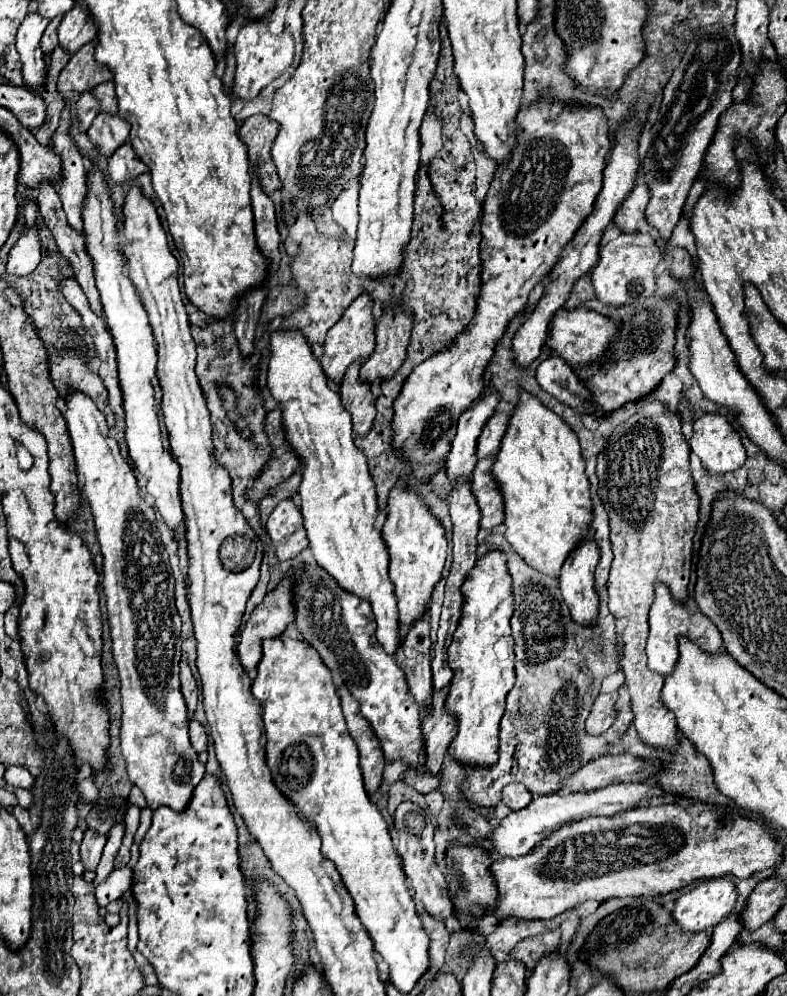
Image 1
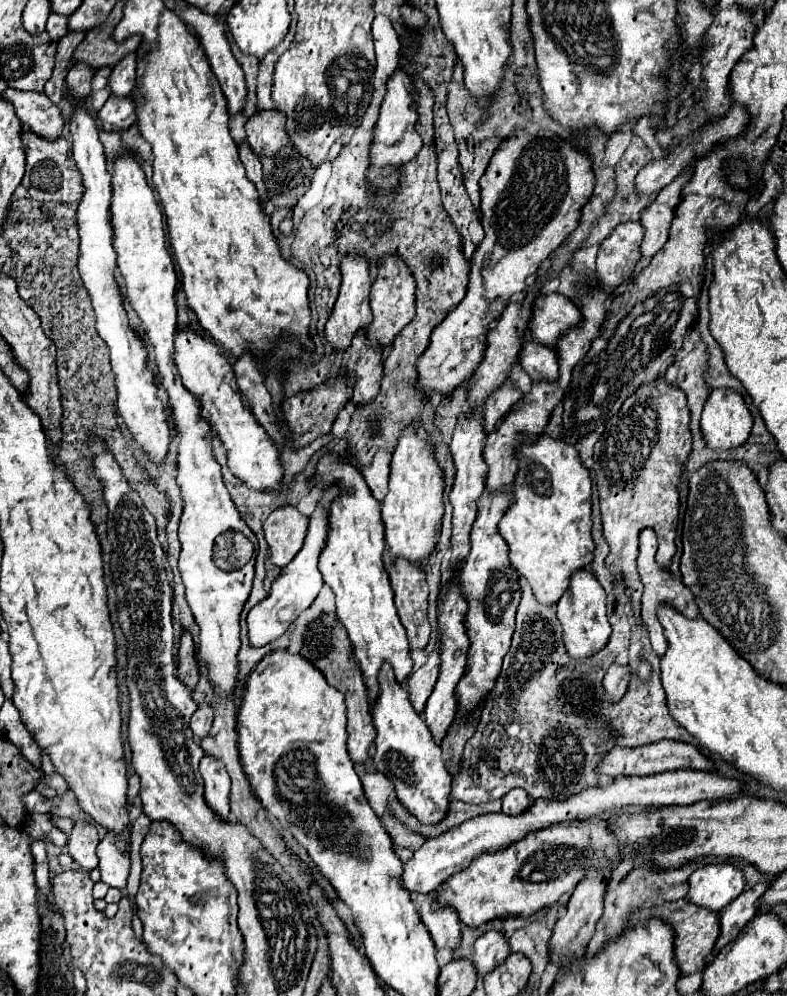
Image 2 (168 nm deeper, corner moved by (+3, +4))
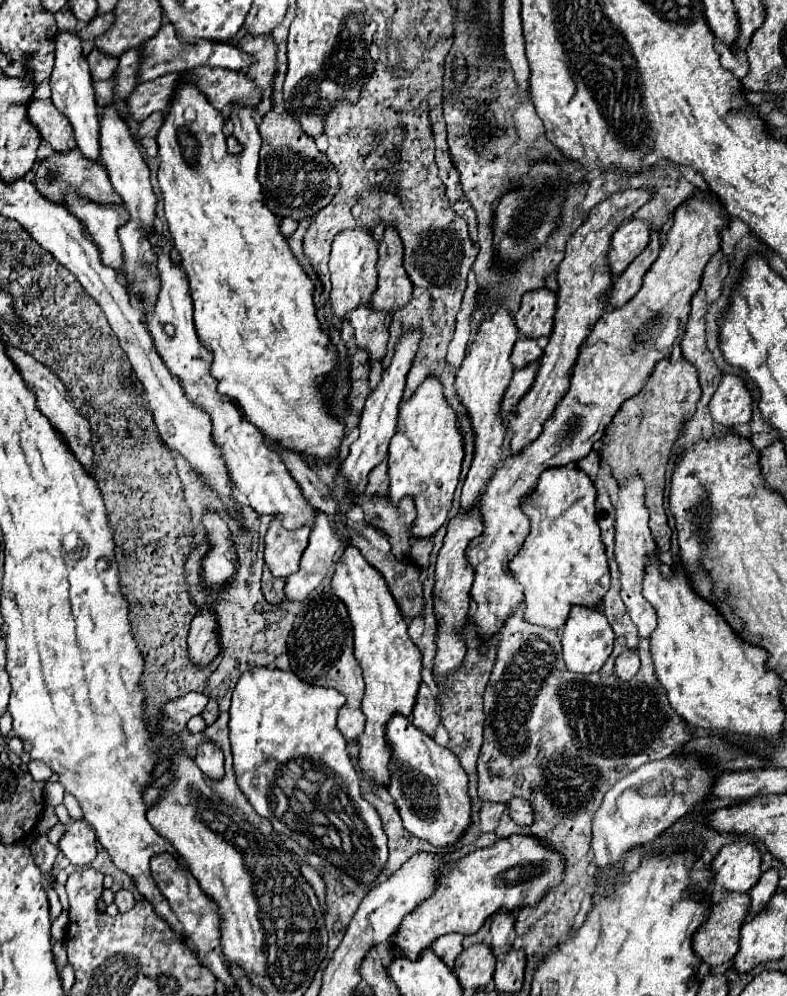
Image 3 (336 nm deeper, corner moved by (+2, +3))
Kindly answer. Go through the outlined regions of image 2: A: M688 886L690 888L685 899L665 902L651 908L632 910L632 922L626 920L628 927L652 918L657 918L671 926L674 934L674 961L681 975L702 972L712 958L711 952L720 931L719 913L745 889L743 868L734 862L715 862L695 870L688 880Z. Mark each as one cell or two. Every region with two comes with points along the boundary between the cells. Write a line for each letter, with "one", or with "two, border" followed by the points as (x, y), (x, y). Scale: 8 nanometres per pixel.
A: two, border (684, 899), (701, 906), (718, 913)

